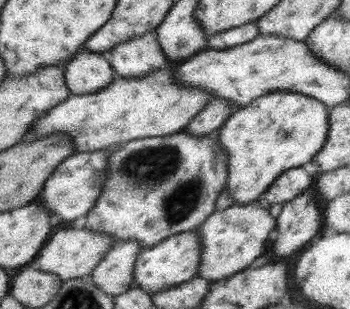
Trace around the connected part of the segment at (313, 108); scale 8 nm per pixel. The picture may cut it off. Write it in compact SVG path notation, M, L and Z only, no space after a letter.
M274 90L235 112L231 112L231 105L224 98L211 98L184 130L193 136L205 136L219 128L218 143L228 156L226 187L236 205L257 201L282 172L313 161L327 140L329 107L312 96Z

